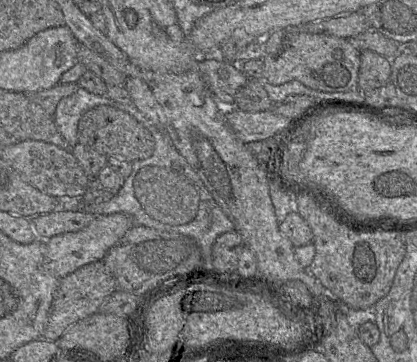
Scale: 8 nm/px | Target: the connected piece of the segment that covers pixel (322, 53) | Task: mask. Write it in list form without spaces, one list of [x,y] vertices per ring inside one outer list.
[[[298,28],[288,30],[285,47],[277,55],[263,58],[263,82],[279,86],[292,80],[326,93],[348,92],[358,89],[360,51],[348,39],[324,33],[309,33]]]

